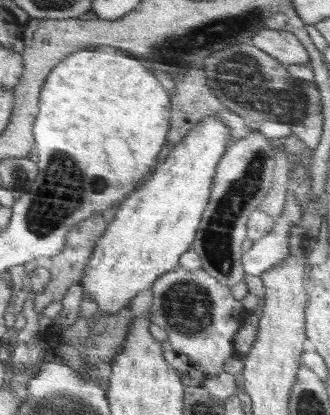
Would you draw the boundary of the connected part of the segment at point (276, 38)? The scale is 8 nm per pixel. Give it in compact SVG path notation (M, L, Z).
M258 30L250 41L262 51L269 52L283 64L308 64L308 52L293 32L286 30Z

